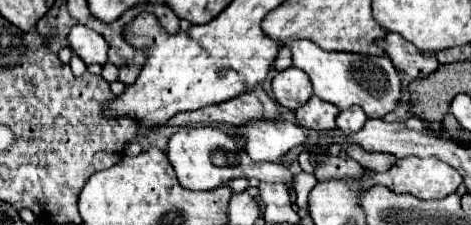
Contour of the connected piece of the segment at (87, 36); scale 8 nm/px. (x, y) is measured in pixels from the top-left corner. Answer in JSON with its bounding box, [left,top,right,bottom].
[69,23,109,65]

